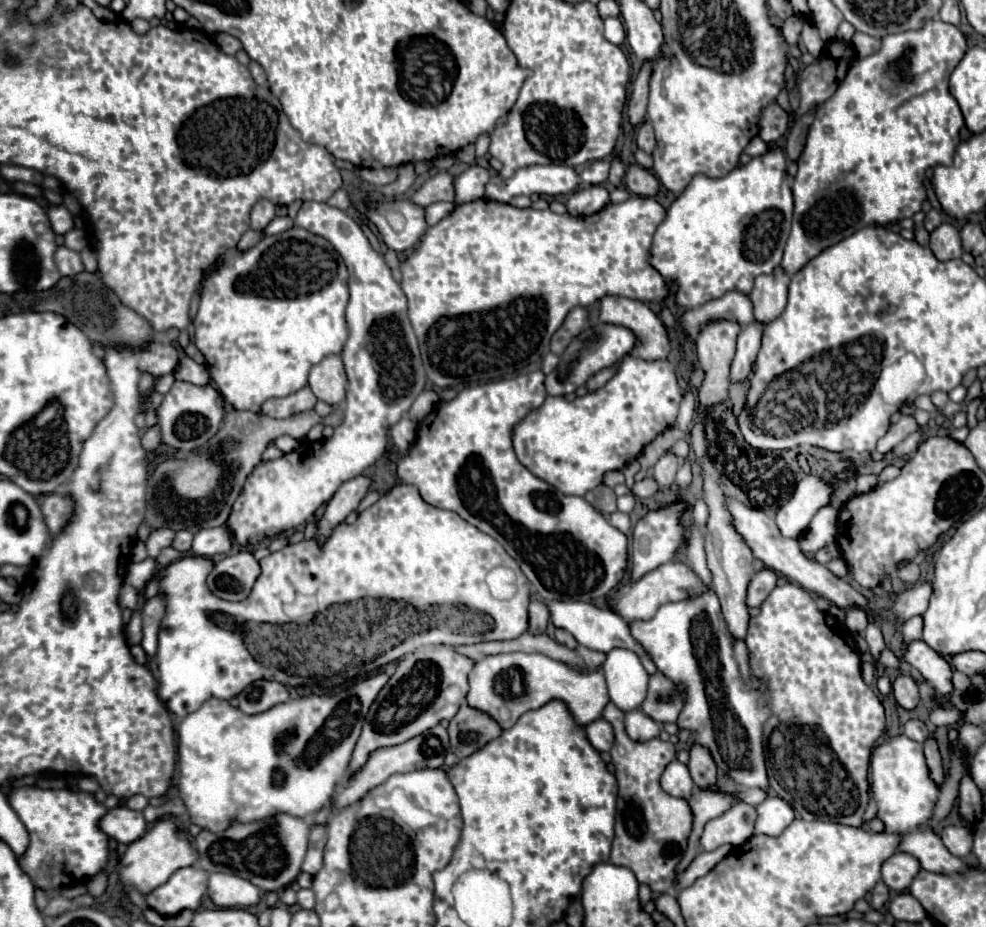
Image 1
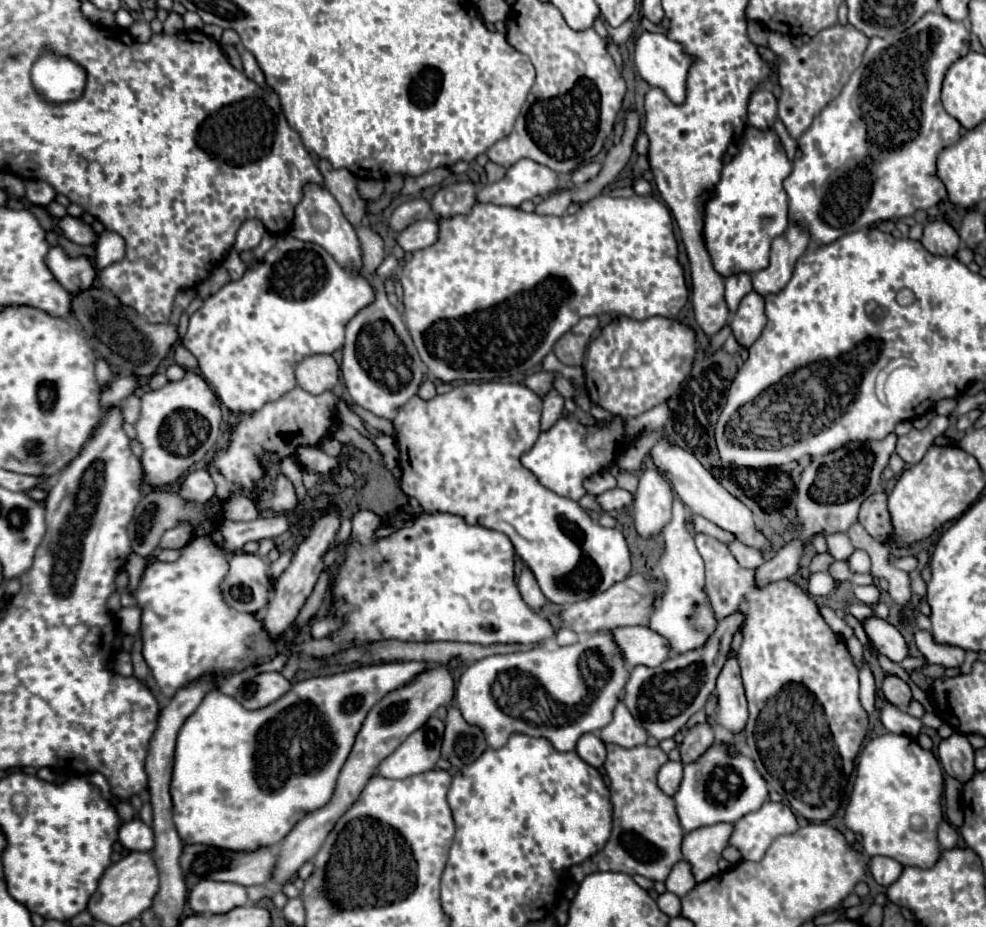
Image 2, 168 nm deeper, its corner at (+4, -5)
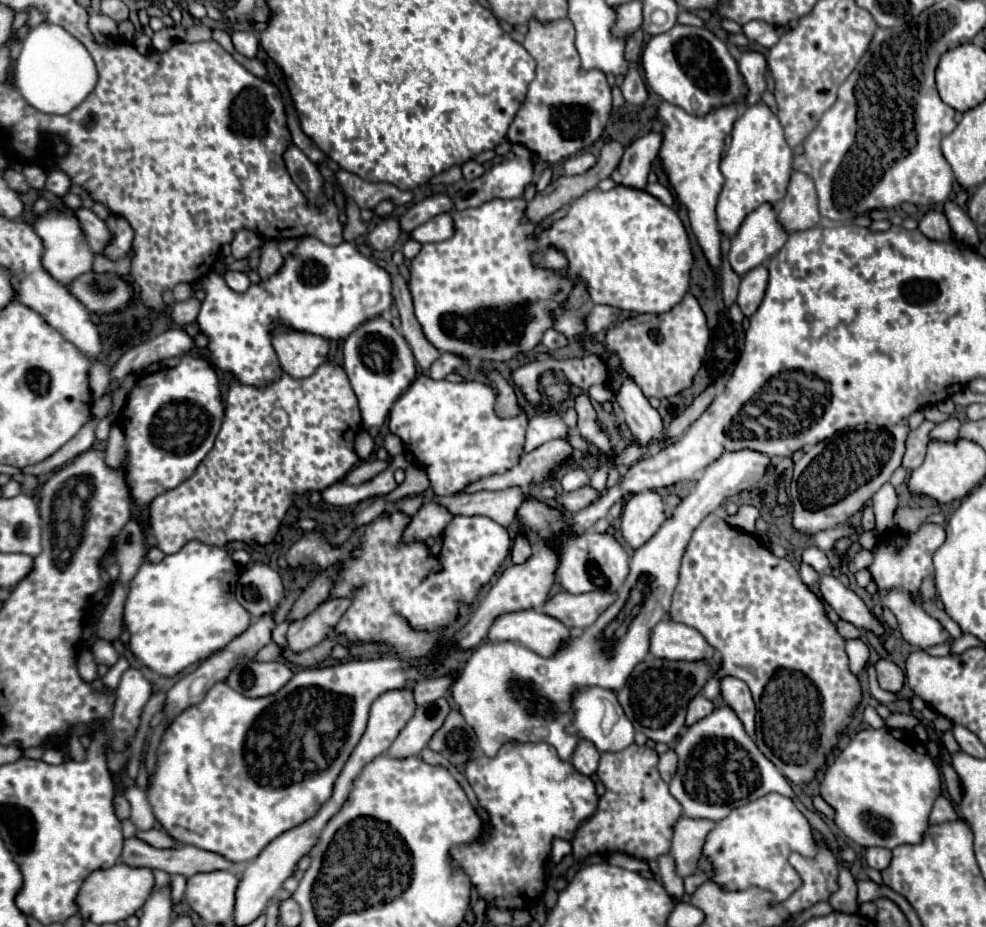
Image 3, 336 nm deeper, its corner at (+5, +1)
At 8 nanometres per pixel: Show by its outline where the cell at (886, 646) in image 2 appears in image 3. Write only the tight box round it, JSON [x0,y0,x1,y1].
[819,575,885,637]

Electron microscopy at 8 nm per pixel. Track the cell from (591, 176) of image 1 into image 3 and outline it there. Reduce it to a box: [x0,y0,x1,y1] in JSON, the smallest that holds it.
[565,153,595,175]

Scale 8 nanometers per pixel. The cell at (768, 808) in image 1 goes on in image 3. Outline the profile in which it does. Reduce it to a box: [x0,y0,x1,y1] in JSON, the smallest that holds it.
[703,793,815,901]

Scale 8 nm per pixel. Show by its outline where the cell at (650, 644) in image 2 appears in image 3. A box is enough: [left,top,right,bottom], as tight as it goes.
[649,619,715,661]

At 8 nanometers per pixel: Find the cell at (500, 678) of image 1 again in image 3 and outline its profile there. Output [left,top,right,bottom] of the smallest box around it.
[451,449,769,759]

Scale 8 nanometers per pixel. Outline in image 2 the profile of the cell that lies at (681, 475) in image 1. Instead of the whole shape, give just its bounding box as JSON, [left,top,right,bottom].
[648,497,718,655]

